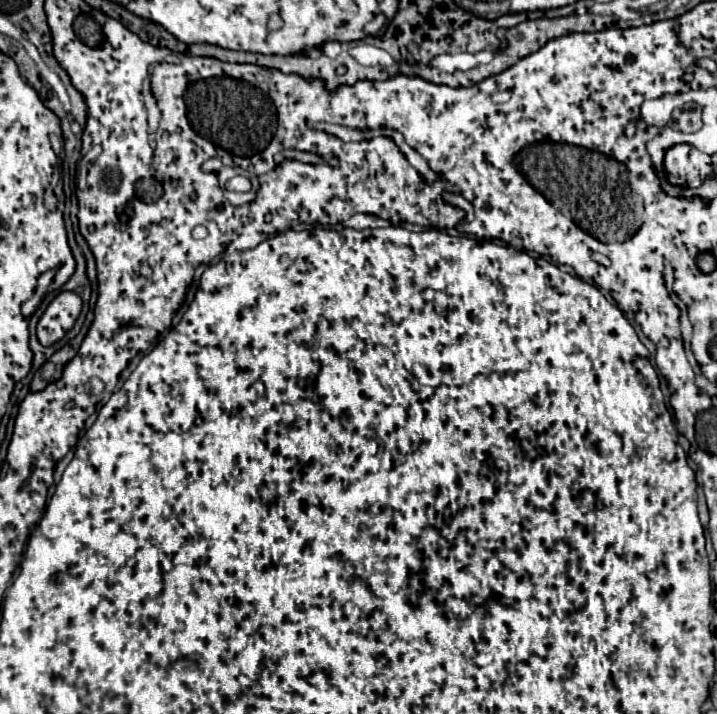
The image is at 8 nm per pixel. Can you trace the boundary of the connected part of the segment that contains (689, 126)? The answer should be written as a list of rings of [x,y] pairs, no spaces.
[[[694,102],[686,103],[672,112],[670,126],[684,133],[694,133],[701,129],[701,107]]]

